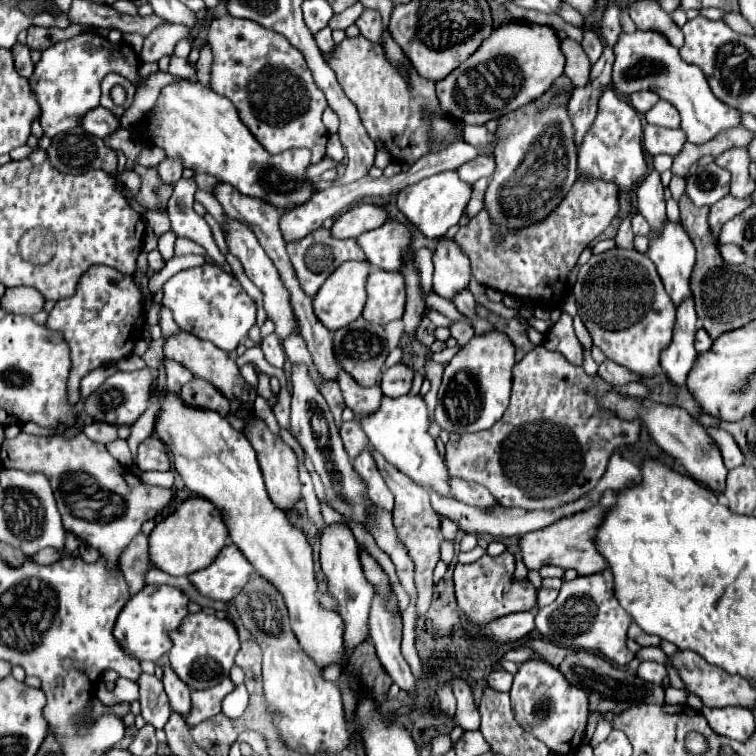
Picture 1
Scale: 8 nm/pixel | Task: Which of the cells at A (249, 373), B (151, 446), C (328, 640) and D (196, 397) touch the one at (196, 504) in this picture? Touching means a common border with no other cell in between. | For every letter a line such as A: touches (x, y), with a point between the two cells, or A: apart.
A: apart
B: apart
C: touches (218, 510)
D: apart

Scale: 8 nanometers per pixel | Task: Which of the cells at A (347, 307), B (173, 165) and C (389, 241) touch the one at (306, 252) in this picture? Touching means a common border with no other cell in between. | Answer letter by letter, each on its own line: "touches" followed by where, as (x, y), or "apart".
A: touches (334, 270)
B: apart
C: touches (360, 248)

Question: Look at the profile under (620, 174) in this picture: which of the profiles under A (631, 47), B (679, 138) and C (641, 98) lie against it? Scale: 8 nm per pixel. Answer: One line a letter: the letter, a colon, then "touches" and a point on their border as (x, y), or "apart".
A: touches (617, 92)
B: touches (641, 142)
C: touches (634, 107)

